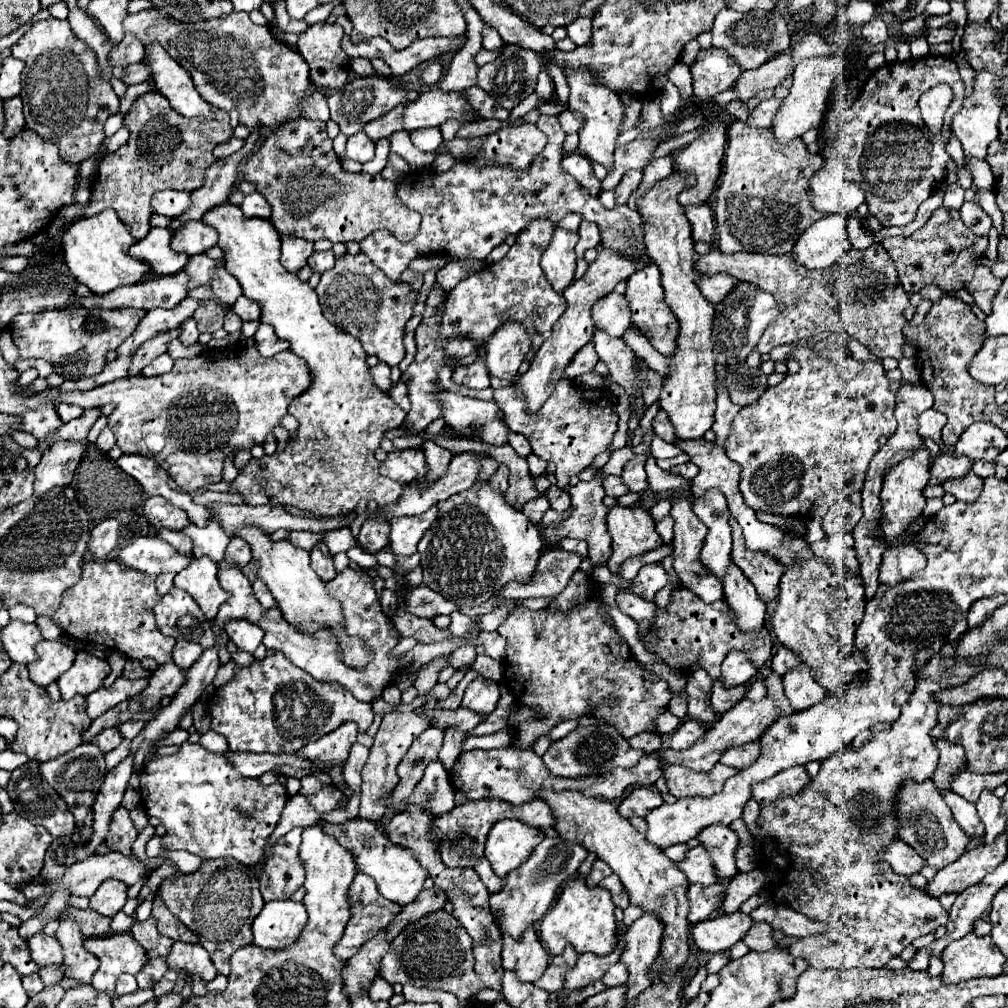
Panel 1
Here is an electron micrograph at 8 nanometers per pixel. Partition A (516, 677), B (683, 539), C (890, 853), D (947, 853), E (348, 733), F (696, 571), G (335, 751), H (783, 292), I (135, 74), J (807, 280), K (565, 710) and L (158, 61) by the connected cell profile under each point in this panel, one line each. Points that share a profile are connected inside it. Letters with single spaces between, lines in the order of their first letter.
A K
B F
C
D
E G
H J
I
L

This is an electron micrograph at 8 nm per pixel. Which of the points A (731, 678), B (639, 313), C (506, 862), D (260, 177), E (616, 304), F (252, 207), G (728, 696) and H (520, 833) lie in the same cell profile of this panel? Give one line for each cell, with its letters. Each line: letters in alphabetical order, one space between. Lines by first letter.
A
B
C H
D
E
F
G

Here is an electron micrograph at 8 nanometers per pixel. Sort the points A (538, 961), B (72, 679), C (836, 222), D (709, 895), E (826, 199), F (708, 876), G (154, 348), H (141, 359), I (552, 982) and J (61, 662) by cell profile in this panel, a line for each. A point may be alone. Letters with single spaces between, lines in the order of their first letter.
A
B
C
D
E
F
G H
I
J

